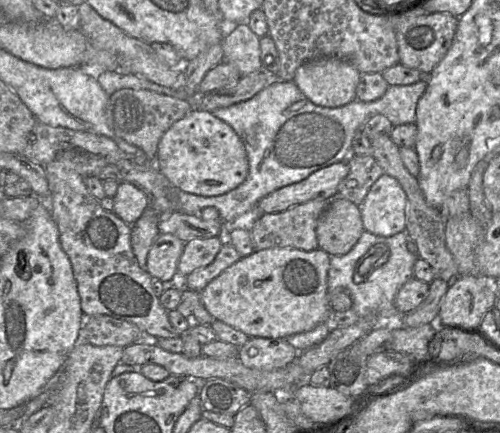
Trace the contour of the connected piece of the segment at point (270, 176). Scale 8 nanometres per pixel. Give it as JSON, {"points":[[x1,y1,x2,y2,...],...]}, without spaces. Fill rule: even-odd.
{"points":[[421,80,410,85,389,85,386,93,375,101,363,102,358,99,338,108,327,108,313,104,293,81,273,81,249,100,239,102,227,108,219,108,212,114,230,125,242,140,248,158,249,170,246,179,235,189,218,196,204,197,179,191,180,212,198,215,206,207,218,210,220,220,232,226,244,225,244,219,256,204,265,196,284,186,299,182,311,173,345,161,352,152,352,142,358,130,373,116,386,116,393,126,416,123,417,104,427,89,427,81]]}

